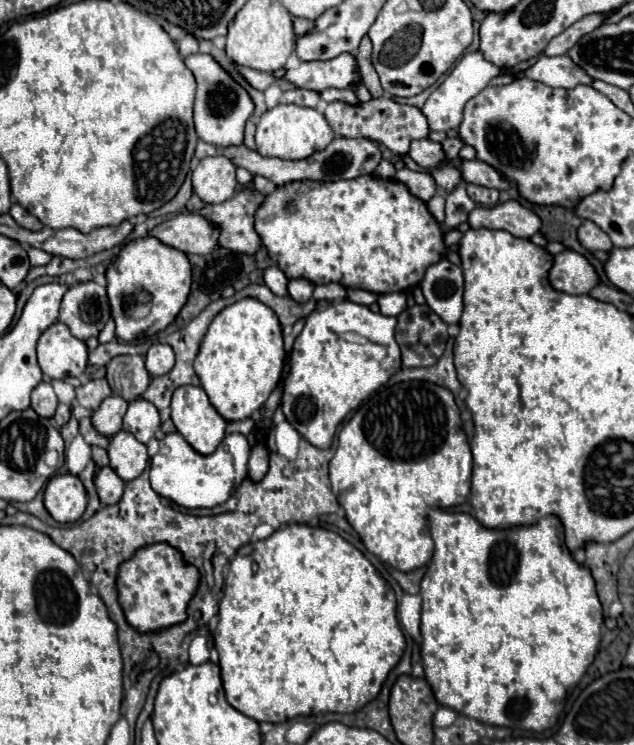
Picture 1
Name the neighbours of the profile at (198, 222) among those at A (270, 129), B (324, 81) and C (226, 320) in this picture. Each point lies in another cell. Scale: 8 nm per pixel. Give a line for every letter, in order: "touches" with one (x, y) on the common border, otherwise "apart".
A: apart
B: apart
C: apart

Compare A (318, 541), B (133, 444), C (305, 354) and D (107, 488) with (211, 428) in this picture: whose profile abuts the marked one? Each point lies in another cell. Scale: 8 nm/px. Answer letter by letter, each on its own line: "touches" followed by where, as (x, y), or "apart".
A: apart
B: apart
C: apart
D: apart

